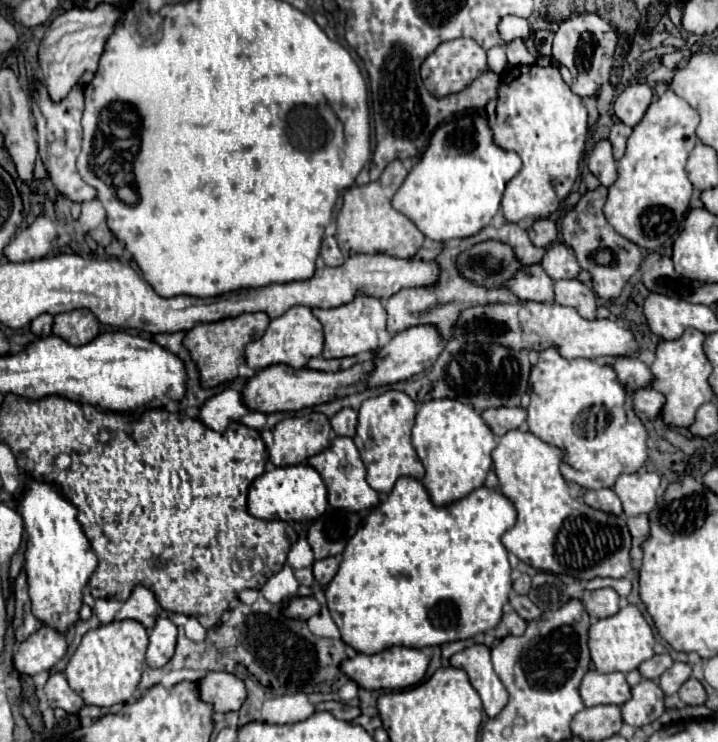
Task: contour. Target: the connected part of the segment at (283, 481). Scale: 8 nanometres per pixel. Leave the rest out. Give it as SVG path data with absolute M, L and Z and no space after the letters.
M308 464L284 466L284 468L274 468L270 472L264 472L252 482L248 490L248 512L262 520L308 522L322 516L326 506L328 506L326 486L320 474Z

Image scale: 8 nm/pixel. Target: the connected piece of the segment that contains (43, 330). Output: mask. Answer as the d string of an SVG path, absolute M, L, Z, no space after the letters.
M40 314L40 316L32 322L32 332L34 332L36 336L40 336L40 338L52 334L52 320L54 320L52 314Z

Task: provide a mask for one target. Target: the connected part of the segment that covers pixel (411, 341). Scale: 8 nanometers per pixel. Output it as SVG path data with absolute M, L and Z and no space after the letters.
M422 324L422 326L412 326L408 330L402 330L390 340L390 344L378 350L376 368L370 374L370 386L384 386L384 384L394 384L400 380L408 380L410 376L430 368L442 350L444 350L442 336L438 328L432 324Z

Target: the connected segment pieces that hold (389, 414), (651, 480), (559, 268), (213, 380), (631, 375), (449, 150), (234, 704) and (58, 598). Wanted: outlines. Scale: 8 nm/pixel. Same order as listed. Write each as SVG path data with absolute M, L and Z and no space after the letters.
M388 390L378 398L368 398L362 402L358 410L358 428L354 442L368 470L366 480L380 494L388 494L400 476L412 476L416 480L424 478L424 466L418 460L416 450L410 442L414 416L416 416L416 402L400 390Z
M634 472L634 474L622 474L612 490L622 500L624 514L636 516L636 514L648 514L656 506L658 486L660 486L658 474Z
M554 242L554 244L546 250L540 266L546 270L546 274L548 274L552 280L576 278L578 272L580 272L578 260L574 258L574 254L572 254L572 252L566 248L566 244L562 244L562 242Z
M248 312L236 318L224 318L220 322L200 324L186 332L184 346L190 350L204 388L216 388L224 382L232 382L238 378L238 366L244 364L244 346L252 340L262 338L264 330L268 328L270 318L264 312Z
M614 358L612 366L618 374L620 384L628 392L636 392L640 388L652 386L652 372L642 360L638 360L638 358Z
M470 110L434 130L428 150L424 150L396 190L392 206L410 218L424 236L436 242L474 236L492 222L492 216L500 208L506 182L520 168L520 156L496 146L488 120L478 110Z
M208 672L198 684L200 700L214 706L216 712L240 710L246 700L246 686L240 678L228 672Z
M30 482L18 498L18 512L22 514L28 532L24 570L28 574L32 614L36 614L42 624L52 626L66 636L68 628L80 620L82 588L88 584L98 560L76 520L76 508L66 502L52 484Z

